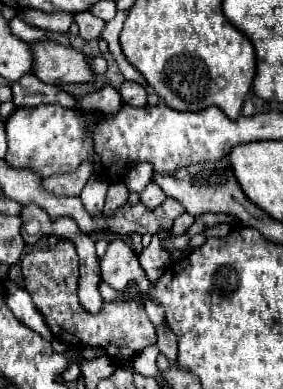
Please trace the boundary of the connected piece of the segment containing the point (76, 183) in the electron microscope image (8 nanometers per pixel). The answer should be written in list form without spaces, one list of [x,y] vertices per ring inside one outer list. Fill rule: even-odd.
[[[83,162],[75,172],[63,176],[49,176],[45,178],[45,188],[57,196],[80,196],[81,188],[85,186],[89,176],[93,174],[93,162]]]

